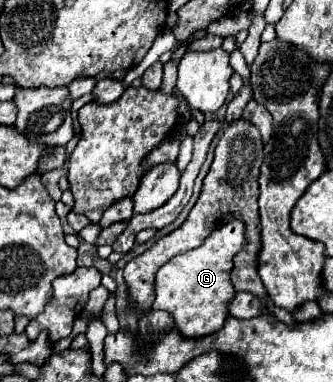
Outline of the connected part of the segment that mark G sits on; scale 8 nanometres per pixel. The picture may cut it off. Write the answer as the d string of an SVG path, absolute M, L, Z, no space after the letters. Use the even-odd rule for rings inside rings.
M232 220L214 230L202 246L168 260L156 274L156 300L152 308L168 310L174 316L174 328L184 338L202 338L218 332L228 314L228 302L236 294L230 284L232 258L246 248L246 226L240 220Z

